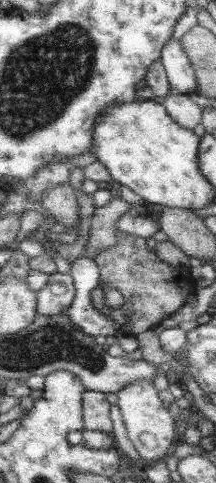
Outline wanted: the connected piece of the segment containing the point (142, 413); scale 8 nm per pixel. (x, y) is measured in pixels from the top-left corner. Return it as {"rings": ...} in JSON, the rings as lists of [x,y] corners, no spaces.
{"rings":[[[138,379],[121,389],[117,396],[117,405],[123,415],[128,437],[138,455],[151,461],[166,459],[173,451],[179,433],[175,431],[175,421],[167,404],[159,397],[157,387],[148,379]]]}

